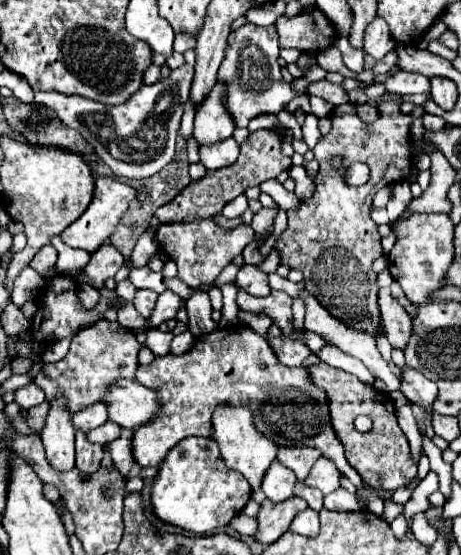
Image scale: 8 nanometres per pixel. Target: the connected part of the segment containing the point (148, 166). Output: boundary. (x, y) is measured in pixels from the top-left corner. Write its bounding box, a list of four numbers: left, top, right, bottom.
[33,49,195,179]

